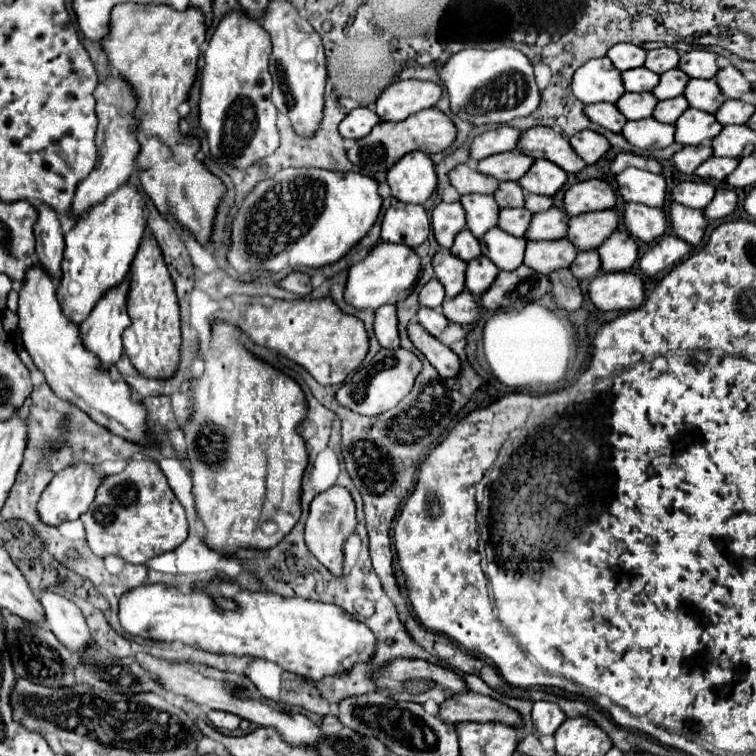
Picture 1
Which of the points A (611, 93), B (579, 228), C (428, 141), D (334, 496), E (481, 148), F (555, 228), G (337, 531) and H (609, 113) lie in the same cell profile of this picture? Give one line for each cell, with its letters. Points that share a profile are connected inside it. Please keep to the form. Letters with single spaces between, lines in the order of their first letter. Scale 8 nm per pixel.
A
B
C
D G
E
F
H

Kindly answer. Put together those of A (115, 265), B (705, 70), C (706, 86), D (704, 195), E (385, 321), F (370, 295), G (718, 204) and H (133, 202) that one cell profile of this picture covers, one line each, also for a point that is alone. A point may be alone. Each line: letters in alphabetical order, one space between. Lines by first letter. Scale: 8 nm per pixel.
A H
B
C
D
E
F
G

